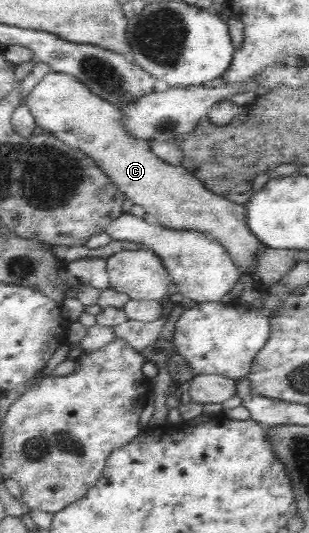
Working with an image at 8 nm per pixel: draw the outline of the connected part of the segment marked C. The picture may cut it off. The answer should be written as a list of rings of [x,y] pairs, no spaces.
[[[47,72],[26,99],[26,106],[31,110],[36,125],[45,132],[53,134],[63,143],[84,151],[110,177],[117,189],[126,195],[127,200],[145,208],[145,217],[154,220],[163,228],[171,230],[198,231],[217,240],[233,260],[240,276],[255,276],[258,255],[267,247],[251,233],[247,225],[246,206],[213,194],[182,165],[166,164],[152,152],[150,144],[137,138],[131,138],[119,120],[119,112],[112,103],[95,95],[83,82],[66,73]]]

